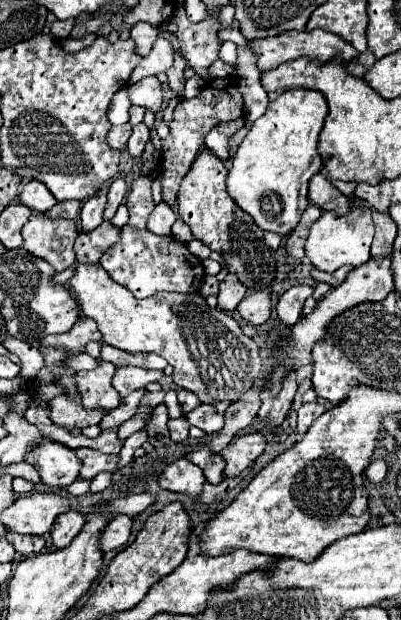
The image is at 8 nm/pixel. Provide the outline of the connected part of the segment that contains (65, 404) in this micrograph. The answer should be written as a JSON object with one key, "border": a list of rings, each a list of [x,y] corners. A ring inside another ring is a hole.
{"border":[[[67,393],[49,401],[49,417],[55,425],[83,429],[87,425],[97,425],[105,415],[103,409],[83,409],[77,397],[67,397]]]}

